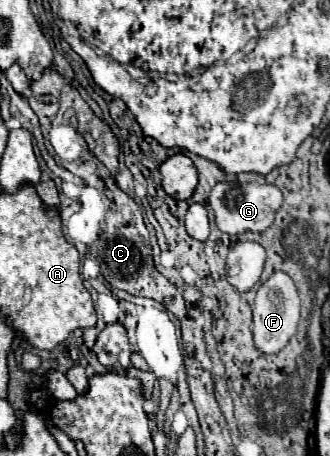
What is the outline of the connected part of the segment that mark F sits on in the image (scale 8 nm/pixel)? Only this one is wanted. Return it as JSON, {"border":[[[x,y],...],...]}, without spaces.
{"border":[[[275,272],[265,284],[259,286],[253,302],[253,340],[255,348],[267,356],[281,352],[287,342],[297,334],[297,316],[299,316],[299,294],[293,280],[285,272]]]}

